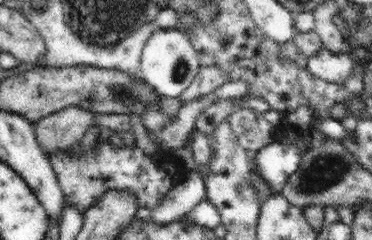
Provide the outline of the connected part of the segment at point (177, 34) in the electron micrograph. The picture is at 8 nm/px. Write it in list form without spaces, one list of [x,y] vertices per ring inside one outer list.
[[[158,29],[142,49],[139,73],[141,79],[151,85],[160,96],[177,98],[199,72],[201,65],[198,58],[195,47],[192,47],[188,36],[180,29]]]

